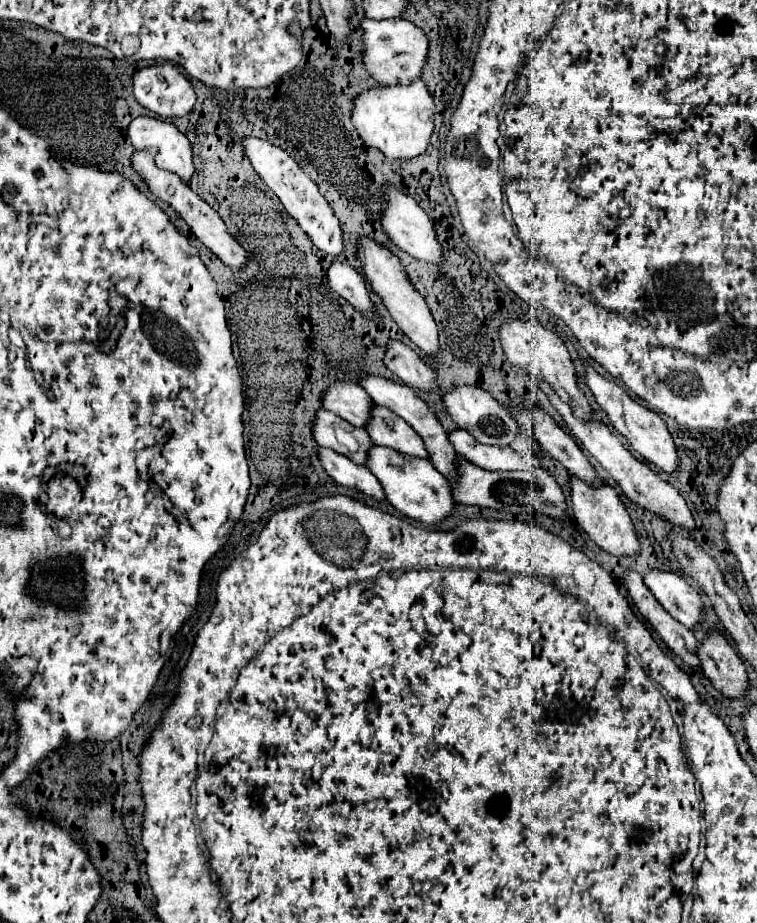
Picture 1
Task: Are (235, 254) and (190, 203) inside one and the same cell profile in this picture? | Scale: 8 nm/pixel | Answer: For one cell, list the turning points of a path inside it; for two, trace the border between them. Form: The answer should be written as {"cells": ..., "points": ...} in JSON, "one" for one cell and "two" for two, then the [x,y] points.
{"cells":"one","points":[[208,227]]}

